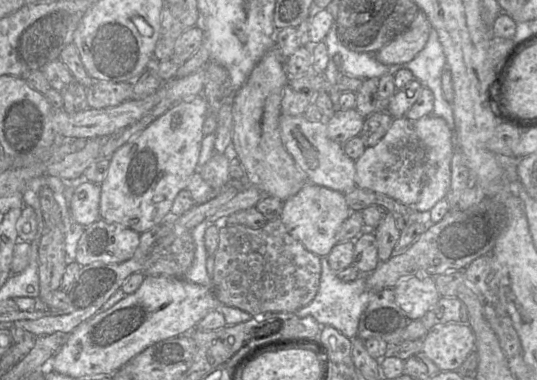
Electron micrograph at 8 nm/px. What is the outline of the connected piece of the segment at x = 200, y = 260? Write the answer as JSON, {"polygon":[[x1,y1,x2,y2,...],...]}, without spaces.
{"polygon":[[203,221,190,231,195,243,195,256,191,267,184,275,184,279,212,289,214,257,207,256,204,243,204,235,209,225,208,221]]}

